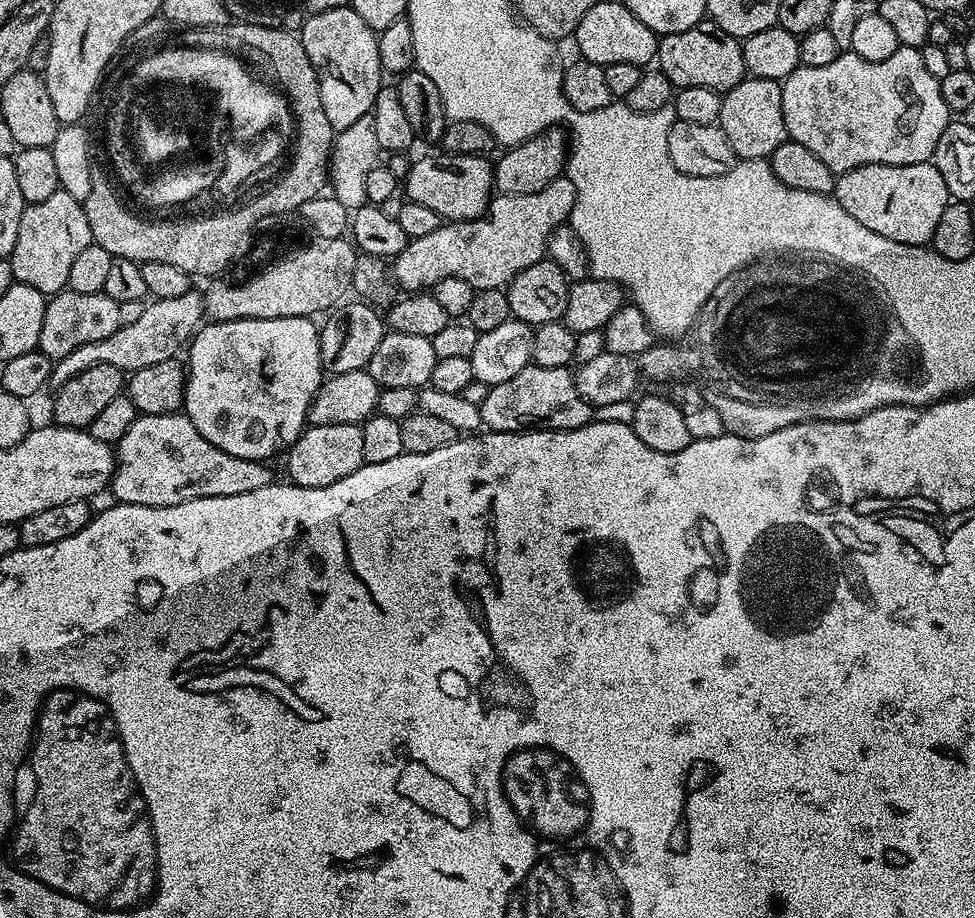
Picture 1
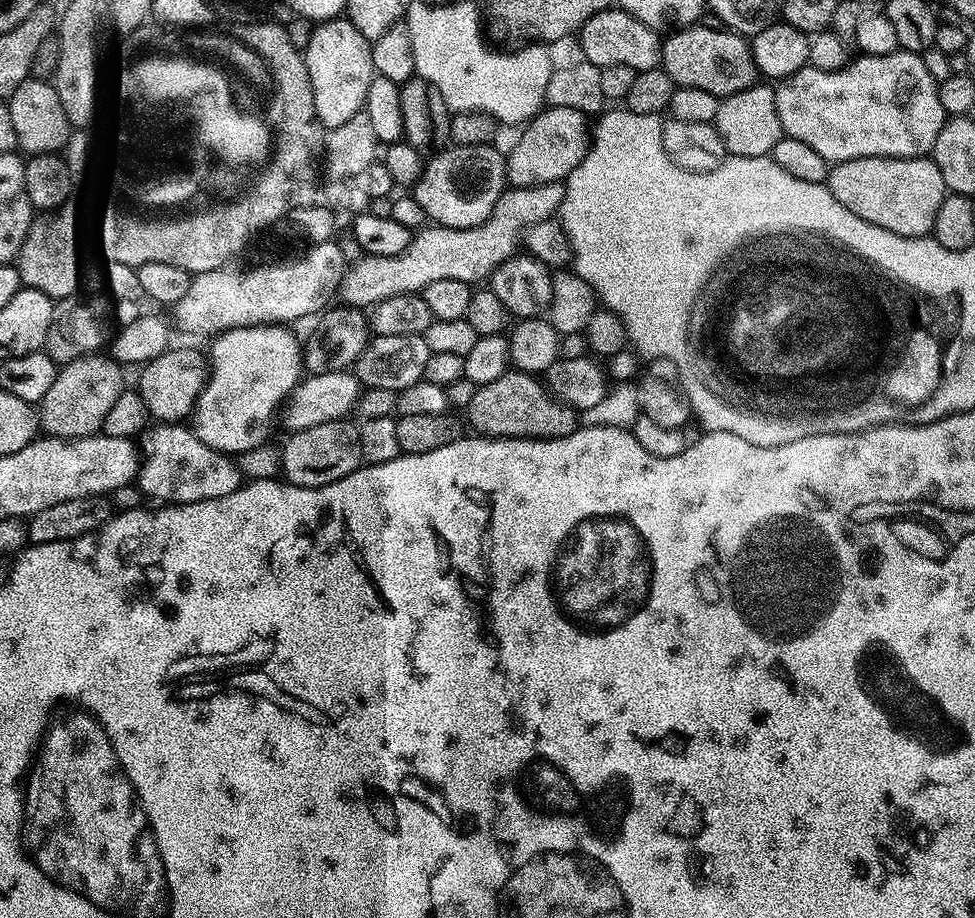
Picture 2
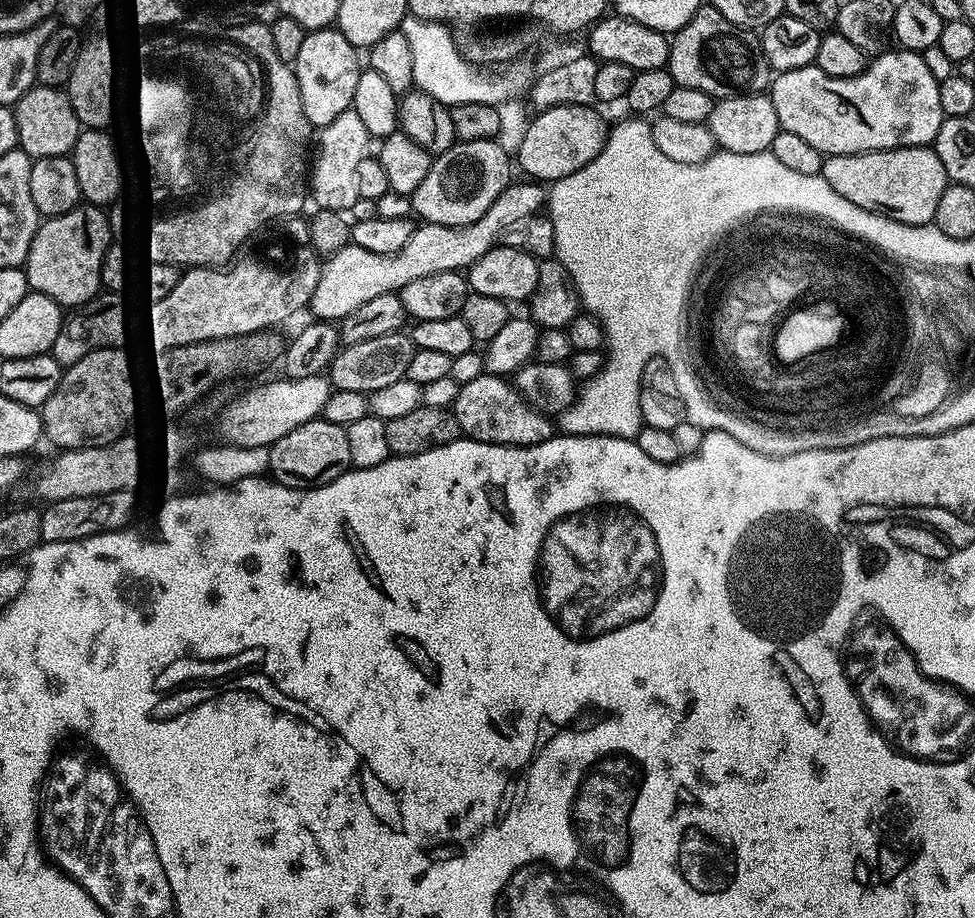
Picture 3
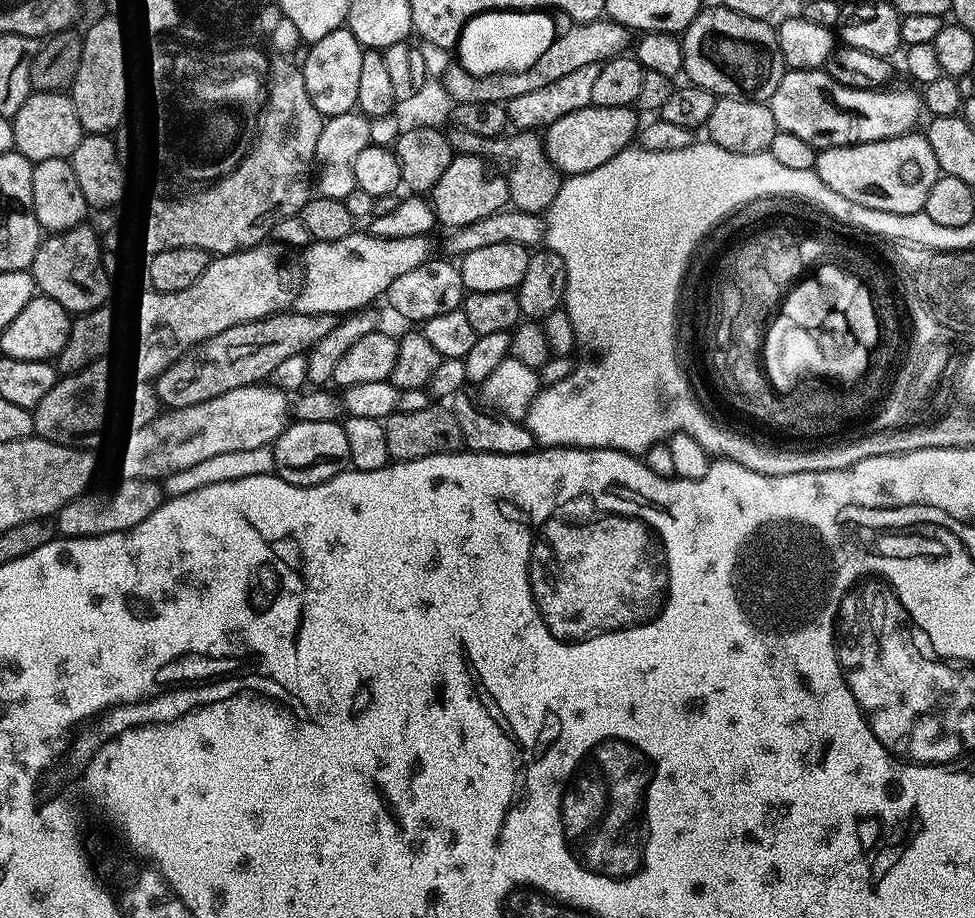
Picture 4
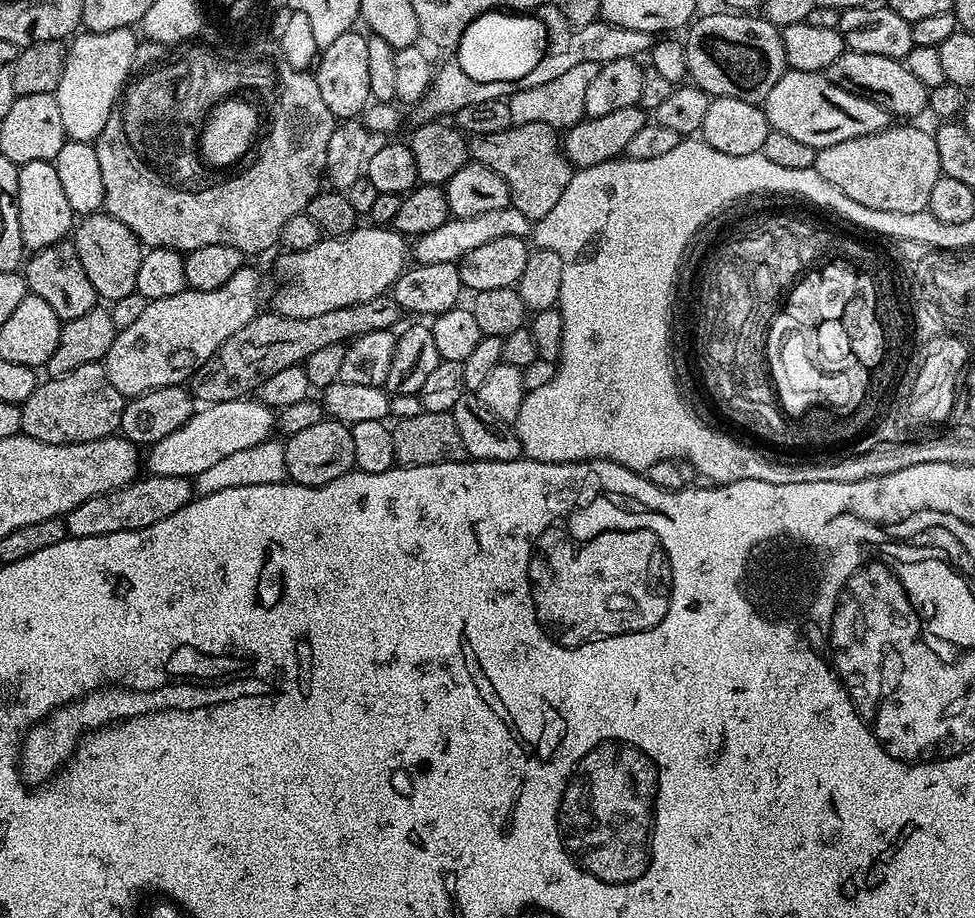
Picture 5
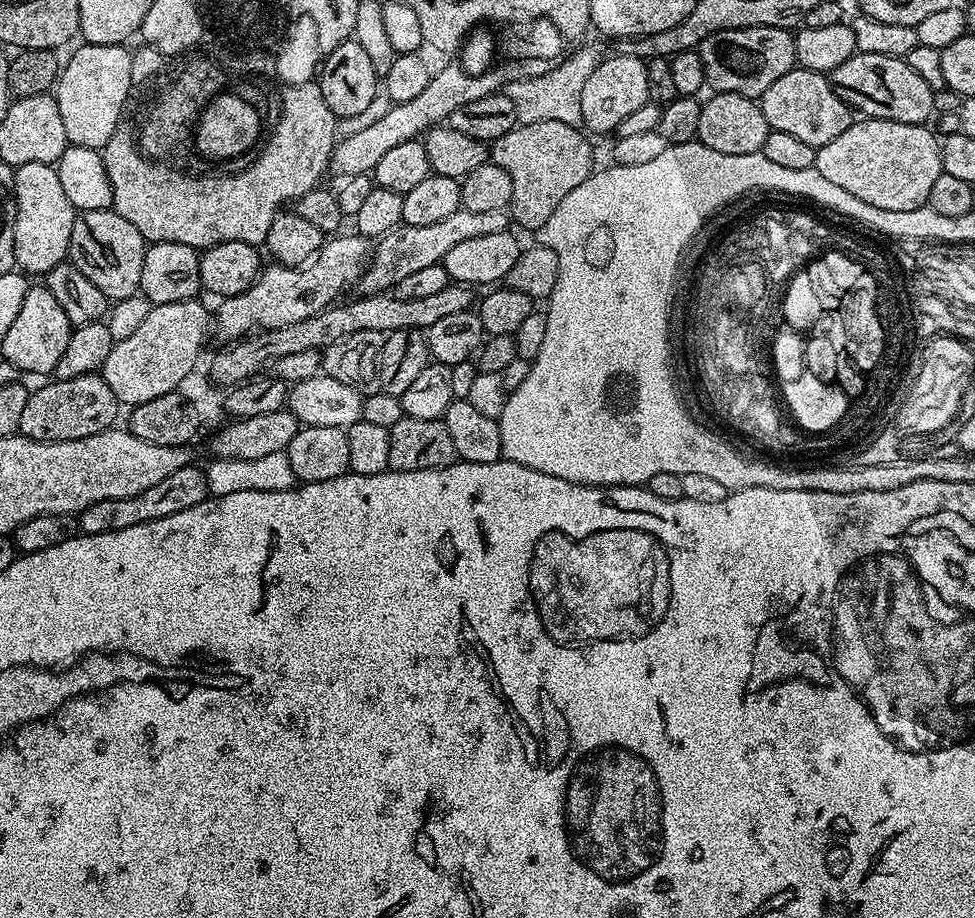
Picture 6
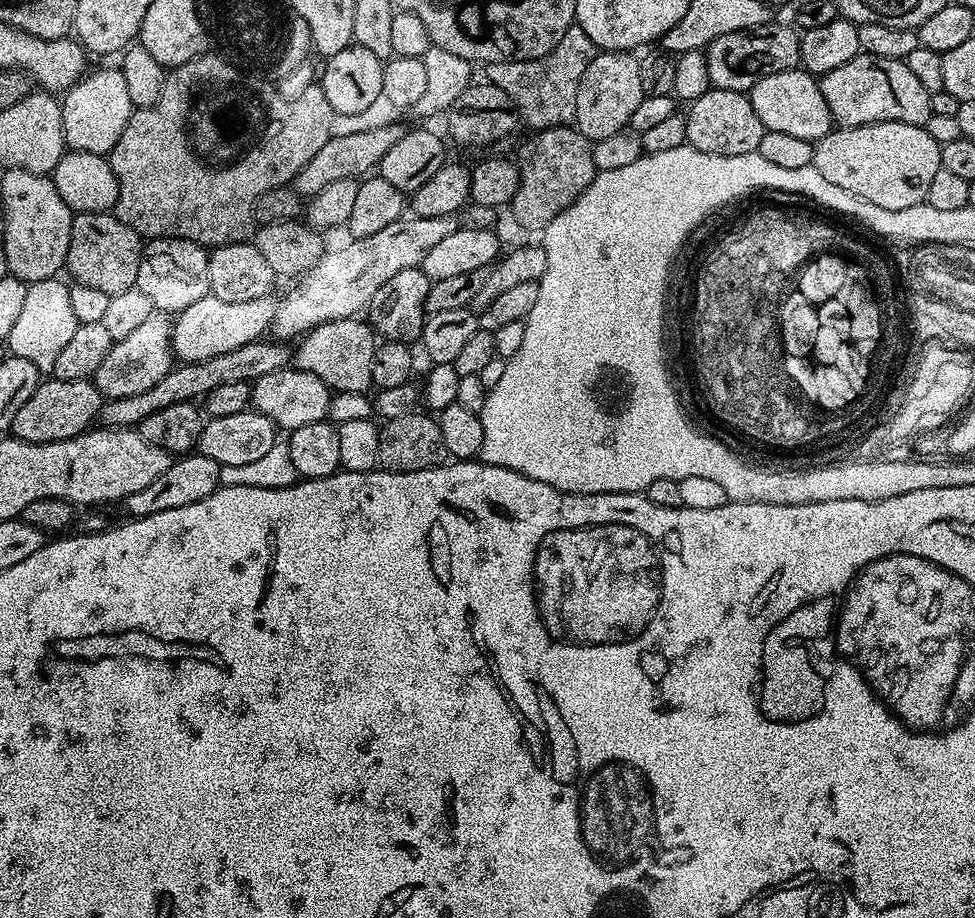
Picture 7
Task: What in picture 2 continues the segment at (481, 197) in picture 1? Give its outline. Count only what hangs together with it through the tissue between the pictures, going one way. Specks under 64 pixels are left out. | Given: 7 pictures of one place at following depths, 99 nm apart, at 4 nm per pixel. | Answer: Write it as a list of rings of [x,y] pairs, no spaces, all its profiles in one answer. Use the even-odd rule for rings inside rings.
[[[458,144],[435,153],[423,165],[423,172],[414,185],[414,195],[418,206],[422,206],[425,217],[433,225],[441,228],[473,228],[490,218],[498,198],[506,190],[507,178],[505,153],[500,153],[496,146]]]

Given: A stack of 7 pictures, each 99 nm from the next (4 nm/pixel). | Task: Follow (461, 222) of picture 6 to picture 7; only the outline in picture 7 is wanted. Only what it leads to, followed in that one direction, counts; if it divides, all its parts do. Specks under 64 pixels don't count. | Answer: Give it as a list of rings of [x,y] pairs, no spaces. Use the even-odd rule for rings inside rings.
[[[412,216],[394,221],[390,226],[378,230],[378,234],[370,234],[370,238],[352,240],[345,248],[340,248],[337,252],[325,251],[324,257],[297,283],[301,284],[281,302],[280,309],[278,307],[275,309],[270,321],[271,335],[276,335],[273,337],[280,342],[289,342],[288,340],[292,339],[295,341],[331,320],[351,320],[359,317],[372,303],[374,294],[378,294],[378,290],[382,290],[382,286],[386,286],[386,282],[390,282],[390,278],[394,278],[394,274],[398,274],[398,270],[406,270],[420,265],[426,250],[432,249],[437,242],[442,242],[442,238],[454,234],[457,227],[457,221],[450,216],[439,216],[438,218]]]

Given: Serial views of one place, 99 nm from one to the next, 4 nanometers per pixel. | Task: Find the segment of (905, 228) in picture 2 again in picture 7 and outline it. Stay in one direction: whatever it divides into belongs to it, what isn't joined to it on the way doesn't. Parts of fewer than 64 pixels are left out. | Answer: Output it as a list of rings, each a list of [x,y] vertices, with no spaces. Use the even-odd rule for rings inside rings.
[[[883,120],[877,124],[863,124],[857,128],[833,127],[821,140],[815,141],[812,150],[812,167],[834,182],[834,186],[842,186],[842,190],[850,190],[858,198],[866,202],[874,202],[874,206],[882,206],[882,210],[906,210],[906,206],[918,206],[925,203],[930,190],[930,181],[938,174],[940,166],[940,144],[927,133],[924,126],[903,124],[893,120]]]

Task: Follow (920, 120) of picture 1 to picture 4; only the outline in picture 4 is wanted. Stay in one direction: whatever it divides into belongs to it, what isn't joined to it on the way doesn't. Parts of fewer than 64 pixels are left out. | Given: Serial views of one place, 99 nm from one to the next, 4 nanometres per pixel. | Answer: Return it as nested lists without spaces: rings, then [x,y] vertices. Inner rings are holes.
[[[788,70],[778,82],[778,90],[774,90],[770,107],[779,131],[795,134],[797,138],[810,142],[810,146],[817,150],[842,148],[849,144],[870,144],[879,140],[890,140],[895,136],[909,135],[915,129],[912,127],[922,117],[921,93],[915,87],[912,88],[896,88],[893,92],[879,88],[858,90],[834,82],[834,78],[830,78],[823,70]]]

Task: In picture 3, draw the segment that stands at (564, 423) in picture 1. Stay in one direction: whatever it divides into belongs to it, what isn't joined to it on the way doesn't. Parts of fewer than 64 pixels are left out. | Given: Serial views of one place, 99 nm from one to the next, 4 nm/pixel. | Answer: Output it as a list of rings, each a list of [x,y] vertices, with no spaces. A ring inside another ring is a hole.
[[[482,374],[455,390],[456,401],[450,404],[450,410],[456,416],[461,433],[469,440],[525,448],[546,442],[554,435],[553,421],[543,412],[530,407],[505,377]]]

